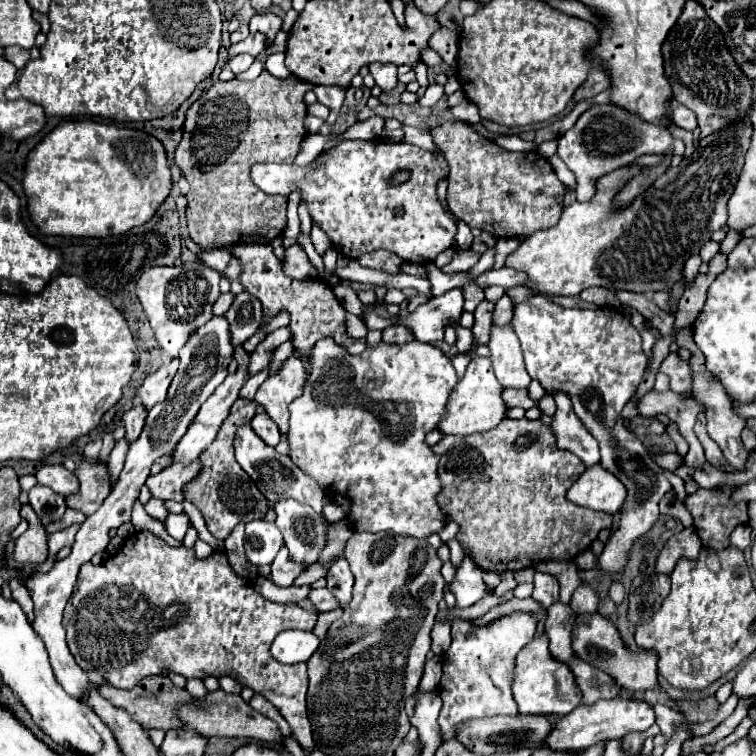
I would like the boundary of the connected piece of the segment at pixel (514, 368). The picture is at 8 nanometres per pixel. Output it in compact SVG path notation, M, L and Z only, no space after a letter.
M510 324L492 326L488 348L496 378L502 384L502 388L528 388L532 378L524 368L522 350Z

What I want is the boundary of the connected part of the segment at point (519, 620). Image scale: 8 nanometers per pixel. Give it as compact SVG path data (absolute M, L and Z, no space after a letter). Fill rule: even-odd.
M510 614L482 628L472 628L468 620L452 622L452 644L442 656L444 678L440 682L444 706L438 722L444 740L454 738L460 722L496 714L518 714L510 692L510 668L514 668L514 656L534 638L534 632L536 620L526 614Z

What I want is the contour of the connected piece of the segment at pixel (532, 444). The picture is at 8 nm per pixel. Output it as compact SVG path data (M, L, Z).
M502 420L494 430L482 434L444 436L432 446L432 452L440 458L442 492L438 494L438 506L460 526L456 540L462 544L464 554L486 572L494 568L518 570L518 560L574 560L576 554L590 548L602 528L612 526L610 514L578 508L566 500L566 488L574 484L586 466L568 452L558 452L550 428L540 420Z

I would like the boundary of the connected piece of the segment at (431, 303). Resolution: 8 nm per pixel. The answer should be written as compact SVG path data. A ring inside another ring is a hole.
M454 288L440 298L428 298L426 304L420 304L408 316L398 316L396 320L382 318L378 314L366 314L366 326L374 328L388 328L388 326L404 326L408 328L416 340L420 342L440 342L444 338L444 328L458 322L462 314L464 296L460 288Z

